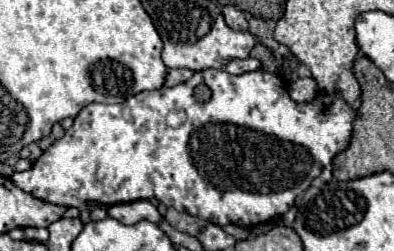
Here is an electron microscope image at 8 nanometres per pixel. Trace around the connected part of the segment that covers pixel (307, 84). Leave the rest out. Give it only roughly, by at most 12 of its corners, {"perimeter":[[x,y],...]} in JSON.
{"perimeter":[[299,78],[289,86],[295,102],[313,102],[319,88],[313,78]]}

